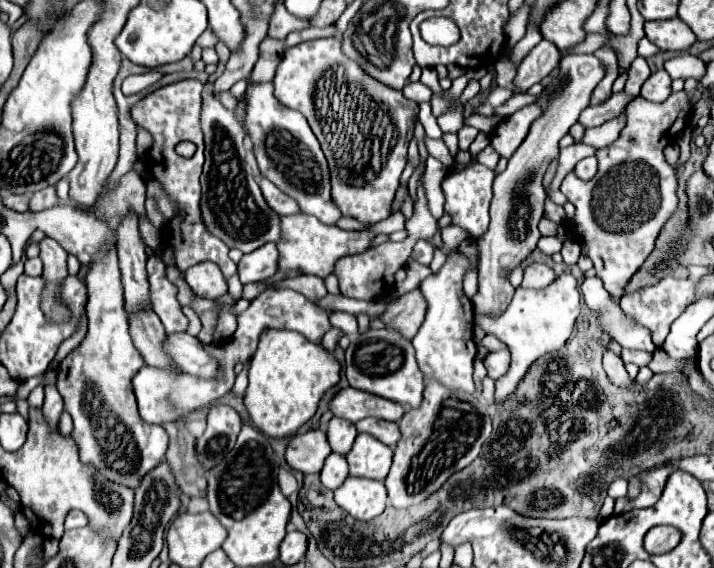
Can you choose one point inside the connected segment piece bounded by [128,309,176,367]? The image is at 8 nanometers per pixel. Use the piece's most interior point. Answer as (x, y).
(147, 331)

